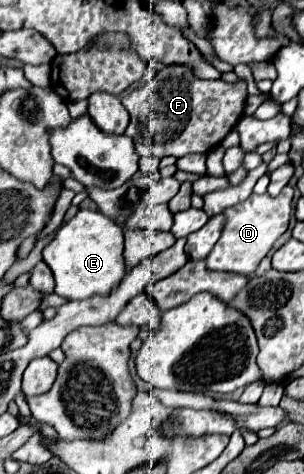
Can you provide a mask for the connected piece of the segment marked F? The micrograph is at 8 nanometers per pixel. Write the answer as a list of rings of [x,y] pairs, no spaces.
[[[184,65],[162,67],[156,77],[144,87],[132,91],[122,99],[130,113],[130,125],[126,135],[134,141],[140,157],[184,157],[190,153],[208,153],[212,147],[236,127],[244,111],[246,83],[238,81],[230,85],[226,81],[202,81]]]

